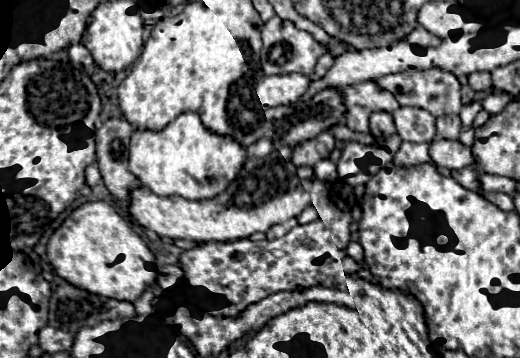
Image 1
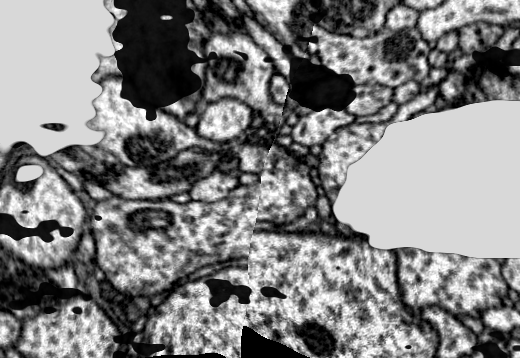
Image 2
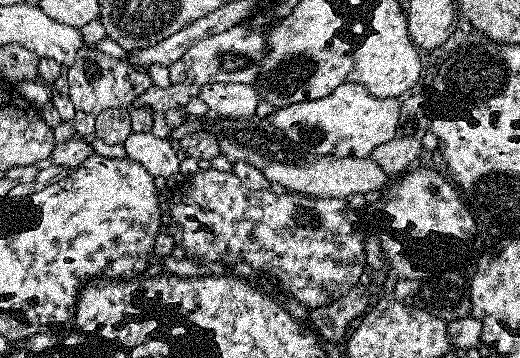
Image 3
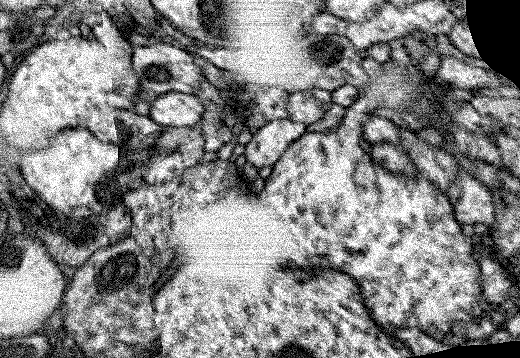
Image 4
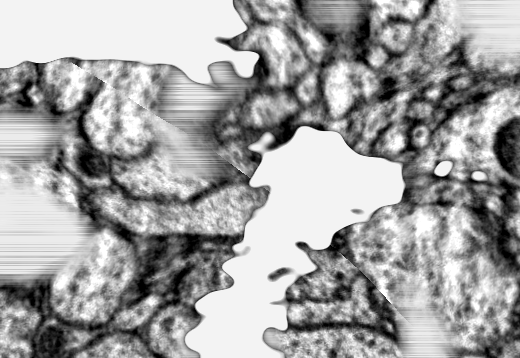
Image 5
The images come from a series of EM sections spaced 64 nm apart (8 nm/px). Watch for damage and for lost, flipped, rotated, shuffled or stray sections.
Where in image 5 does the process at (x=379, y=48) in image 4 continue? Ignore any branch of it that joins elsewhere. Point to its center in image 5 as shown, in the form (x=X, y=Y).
(x=433, y=94)

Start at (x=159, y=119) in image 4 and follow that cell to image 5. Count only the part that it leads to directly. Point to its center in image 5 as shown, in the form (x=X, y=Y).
(x=266, y=108)

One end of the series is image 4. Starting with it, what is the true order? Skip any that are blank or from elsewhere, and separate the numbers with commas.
4, 2, 3, 1, 5

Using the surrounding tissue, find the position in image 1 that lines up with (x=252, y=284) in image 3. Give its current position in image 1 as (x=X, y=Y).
(x=291, y=305)

